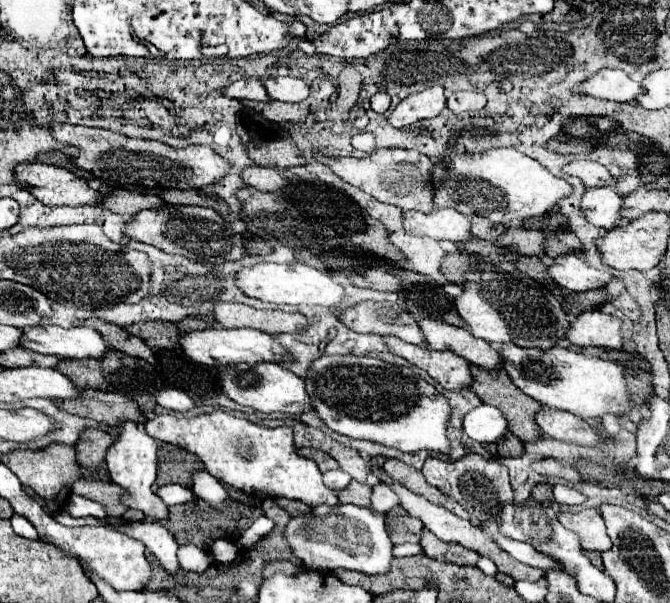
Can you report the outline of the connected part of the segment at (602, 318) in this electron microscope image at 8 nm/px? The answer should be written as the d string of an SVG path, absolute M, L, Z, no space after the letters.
M587 310L581 312L569 326L565 338L579 348L601 346L601 348L623 348L621 338L621 320L617 316Z

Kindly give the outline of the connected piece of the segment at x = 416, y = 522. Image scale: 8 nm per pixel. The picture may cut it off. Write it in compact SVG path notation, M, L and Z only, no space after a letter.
M387 516L385 518L387 534L393 544L405 544L405 542L419 542L421 540L421 528L423 522L413 516Z

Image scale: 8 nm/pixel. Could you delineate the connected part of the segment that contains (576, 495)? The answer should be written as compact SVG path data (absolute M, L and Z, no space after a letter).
M557 484L553 488L553 492L555 492L555 500L559 504L565 504L565 506L577 506L577 504L583 504L585 502L585 494L577 492L575 488L569 488L565 484Z

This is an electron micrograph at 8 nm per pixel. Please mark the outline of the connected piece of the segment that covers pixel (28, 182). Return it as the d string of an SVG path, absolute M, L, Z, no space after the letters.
M19 164L13 170L15 182L19 182L27 192L31 192L45 206L85 206L99 204L101 194L91 190L87 180L77 174L49 164Z

